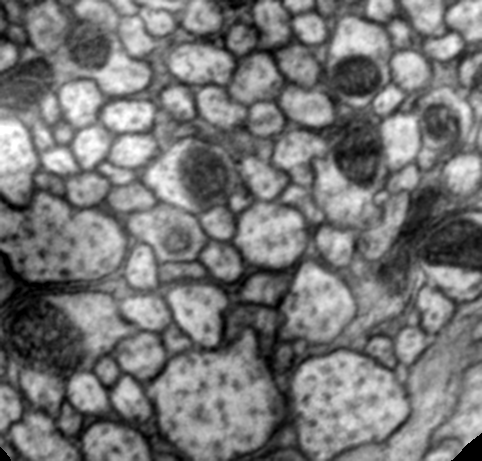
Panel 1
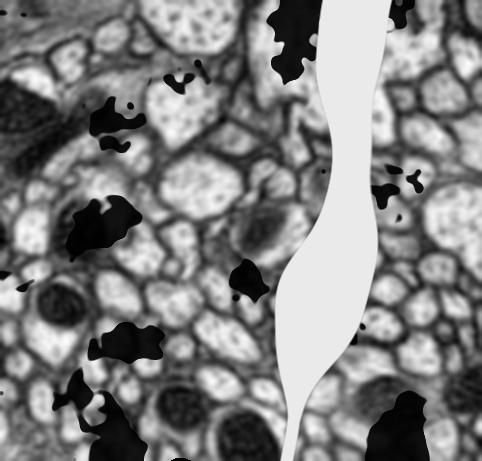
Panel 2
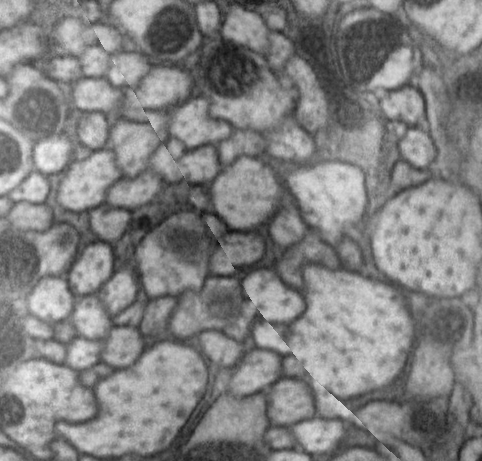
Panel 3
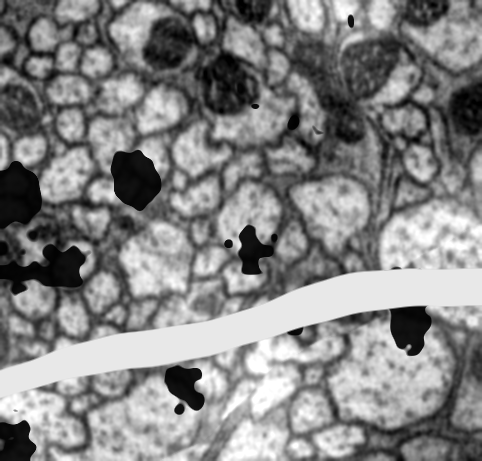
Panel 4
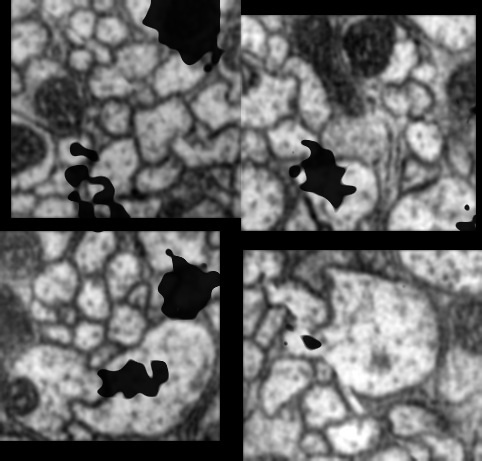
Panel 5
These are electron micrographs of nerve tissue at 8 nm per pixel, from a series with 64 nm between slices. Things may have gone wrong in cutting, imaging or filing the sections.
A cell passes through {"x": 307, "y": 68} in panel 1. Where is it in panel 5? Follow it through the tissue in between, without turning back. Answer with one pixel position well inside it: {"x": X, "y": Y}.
{"x": 132, "y": 61}

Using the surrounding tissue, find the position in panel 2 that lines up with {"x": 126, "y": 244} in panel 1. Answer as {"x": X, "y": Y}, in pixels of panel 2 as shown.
{"x": 422, "y": 202}

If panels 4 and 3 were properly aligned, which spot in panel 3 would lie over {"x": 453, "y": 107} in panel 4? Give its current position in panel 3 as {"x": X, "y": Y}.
{"x": 450, "y": 92}

